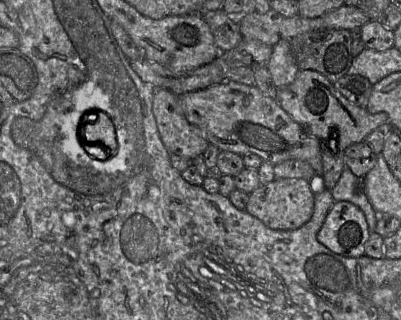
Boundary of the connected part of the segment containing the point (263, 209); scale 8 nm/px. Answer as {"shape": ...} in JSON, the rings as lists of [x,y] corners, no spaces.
{"shape":[[[284,178],[260,185],[249,194],[246,212],[275,230],[295,230],[306,224],[312,217],[315,193],[312,184],[305,179]]]}

